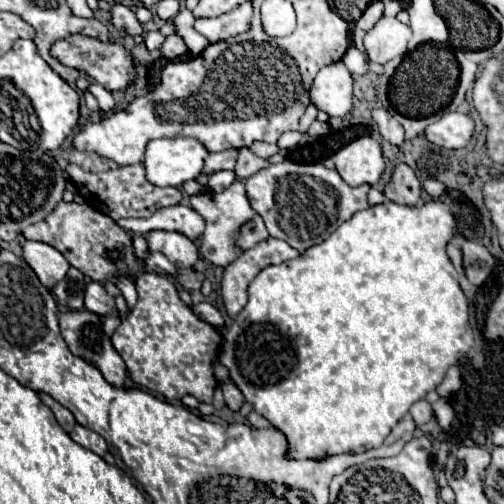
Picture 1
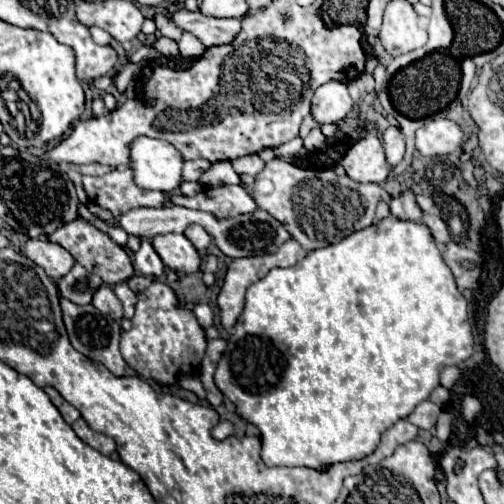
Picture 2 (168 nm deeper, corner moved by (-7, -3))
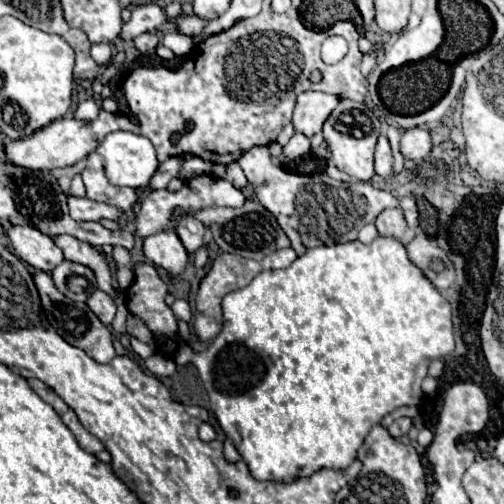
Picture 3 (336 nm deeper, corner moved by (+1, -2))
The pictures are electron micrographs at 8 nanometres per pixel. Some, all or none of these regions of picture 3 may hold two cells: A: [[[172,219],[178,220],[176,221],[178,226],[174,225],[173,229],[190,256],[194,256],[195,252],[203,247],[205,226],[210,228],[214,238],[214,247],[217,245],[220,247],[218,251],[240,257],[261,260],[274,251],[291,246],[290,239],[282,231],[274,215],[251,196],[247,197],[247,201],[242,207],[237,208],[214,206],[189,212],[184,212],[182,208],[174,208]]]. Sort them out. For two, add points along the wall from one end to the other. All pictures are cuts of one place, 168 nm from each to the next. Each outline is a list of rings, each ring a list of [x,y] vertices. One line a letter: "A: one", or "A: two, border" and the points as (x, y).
A: two, border (177, 219), (184, 215), (190, 215), (195, 217), (204, 226)

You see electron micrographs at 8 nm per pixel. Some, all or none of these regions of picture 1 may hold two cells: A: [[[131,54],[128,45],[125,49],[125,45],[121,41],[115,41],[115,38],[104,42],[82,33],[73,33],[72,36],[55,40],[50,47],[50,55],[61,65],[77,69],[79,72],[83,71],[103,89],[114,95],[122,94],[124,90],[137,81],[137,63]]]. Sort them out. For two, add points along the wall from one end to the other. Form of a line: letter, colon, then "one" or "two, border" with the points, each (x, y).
A: one

